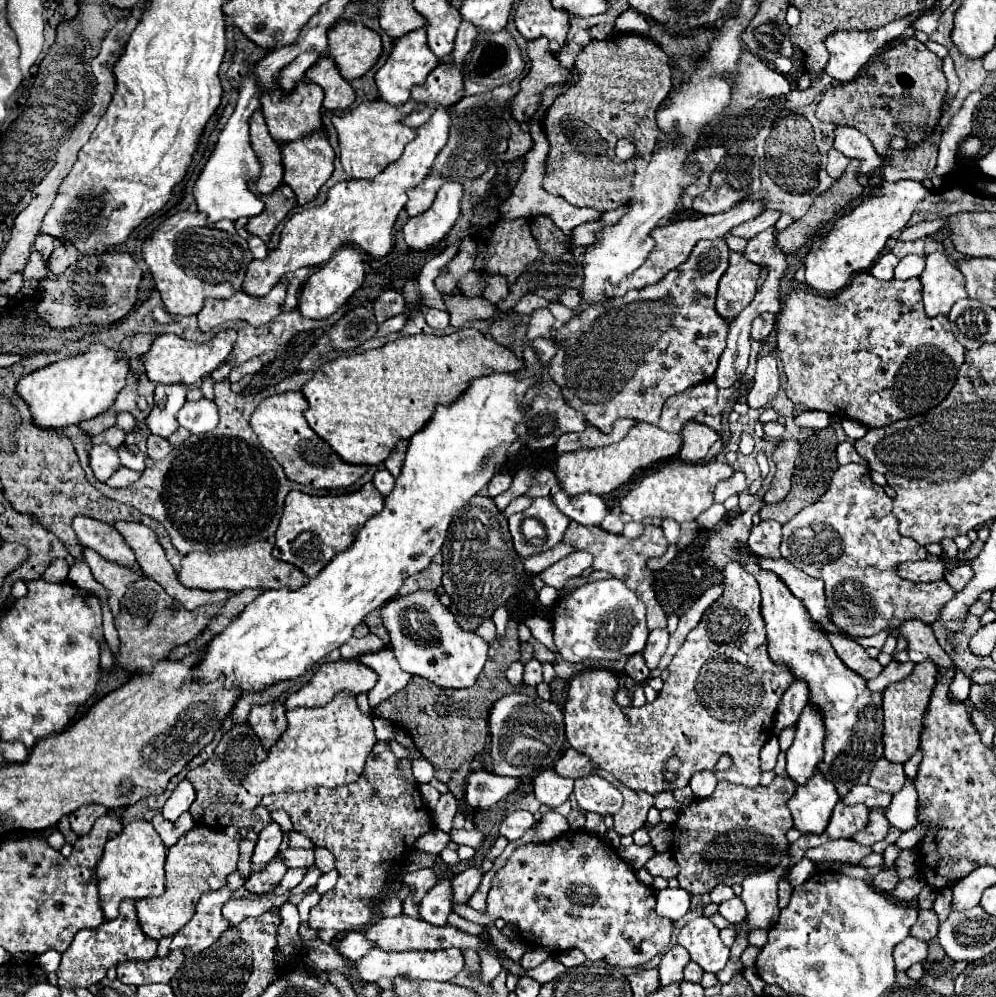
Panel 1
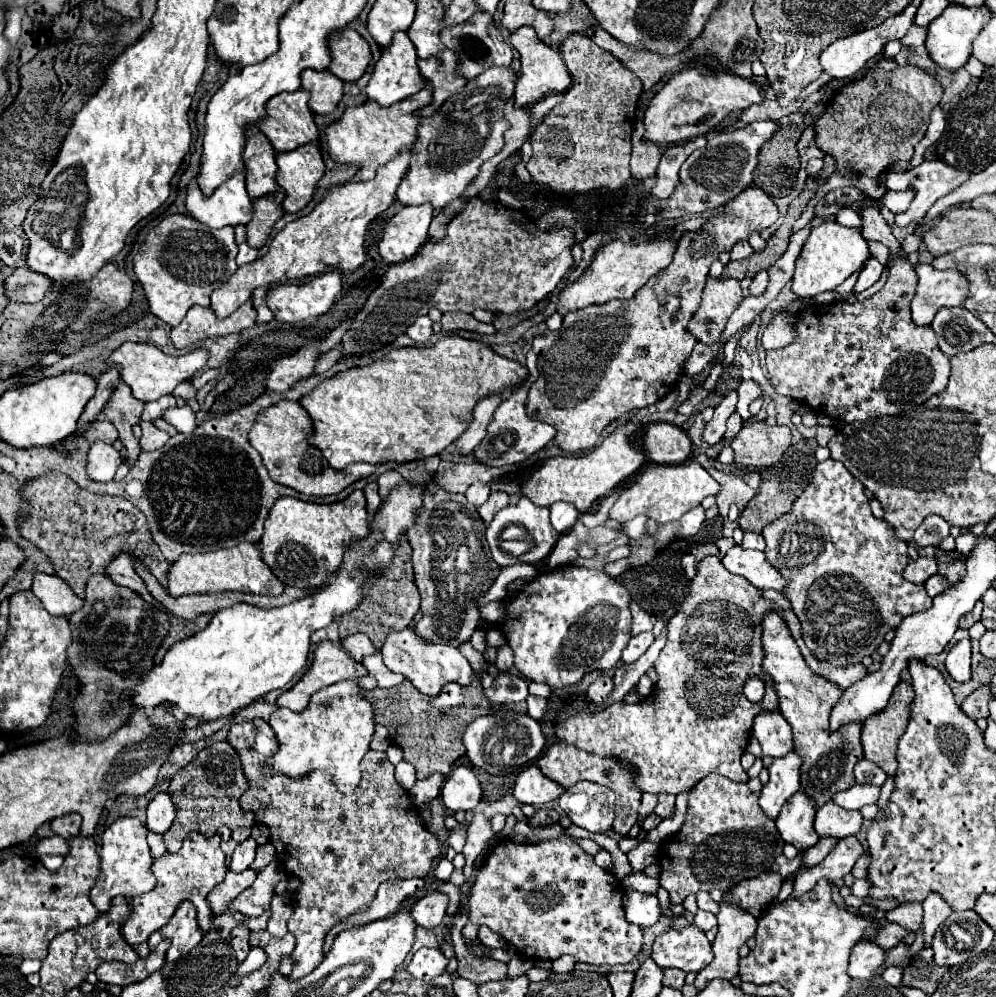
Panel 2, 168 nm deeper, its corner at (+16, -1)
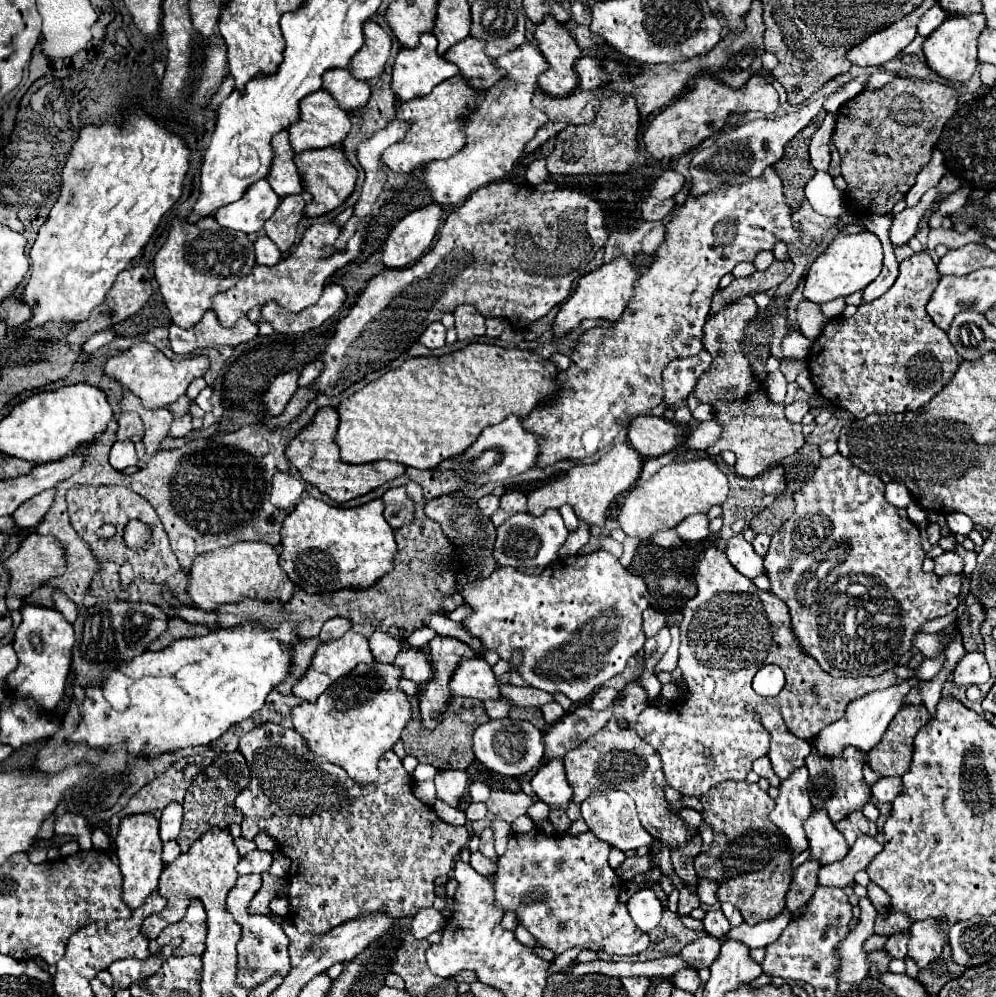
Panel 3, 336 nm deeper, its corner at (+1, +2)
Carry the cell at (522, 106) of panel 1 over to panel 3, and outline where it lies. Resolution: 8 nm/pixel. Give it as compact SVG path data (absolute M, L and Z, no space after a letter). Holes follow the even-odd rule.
M547 17L541 25L537 25L535 41L549 63L547 73L539 77L541 89L553 97L565 97L571 89L575 89L575 85L579 85L575 63L581 57L581 49L577 47L575 37L563 23L555 21L555 17Z

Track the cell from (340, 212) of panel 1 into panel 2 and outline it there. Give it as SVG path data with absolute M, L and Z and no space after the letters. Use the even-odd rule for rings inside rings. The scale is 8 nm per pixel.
M404 148L396 158L378 168L370 182L346 182L328 188L326 196L314 206L310 214L286 224L270 242L268 252L250 264L240 266L232 278L216 292L212 292L212 310L226 318L240 304L244 304L254 288L268 284L286 284L304 276L314 276L330 268L356 270L366 260L364 240L370 222L384 212L396 198L396 188L410 166L412 148Z

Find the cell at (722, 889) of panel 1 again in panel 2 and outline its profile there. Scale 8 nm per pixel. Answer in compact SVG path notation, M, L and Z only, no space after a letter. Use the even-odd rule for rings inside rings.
M698 892L696 894L696 900L698 900L698 908L700 910L708 910L712 914L718 914L718 902L712 900L710 892Z

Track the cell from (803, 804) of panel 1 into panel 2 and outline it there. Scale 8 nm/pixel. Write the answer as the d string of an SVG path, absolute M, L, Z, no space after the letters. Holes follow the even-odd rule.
M796 792L792 800L782 806L776 818L776 828L782 840L796 846L798 850L808 850L814 846L820 840L814 832L814 812L816 806L812 798L804 792Z

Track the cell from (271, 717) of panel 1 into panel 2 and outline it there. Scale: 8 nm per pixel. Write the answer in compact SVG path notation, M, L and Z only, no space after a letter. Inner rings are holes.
M260 718L244 724L234 724L228 732L228 742L238 750L242 768L250 782L250 788L244 792L244 796L240 796L240 806L250 808L256 814L256 822L262 822L270 828L270 842L276 848L276 858L280 860L282 868L302 880L300 890L290 896L294 914L288 920L288 932L296 936L296 948L292 952L294 970L290 978L304 978L324 960L324 938L334 924L360 910L366 910L376 898L376 890L382 882L392 878L424 878L430 872L432 862L442 854L442 846L438 838L420 824L416 806L414 812L400 806L406 790L394 780L394 764L386 758L386 752L366 752L366 758L362 760L362 780L354 796L348 798L336 792L326 772L312 772L312 776L306 776L304 780L266 774L268 770L264 760L276 750L276 736L272 726Z

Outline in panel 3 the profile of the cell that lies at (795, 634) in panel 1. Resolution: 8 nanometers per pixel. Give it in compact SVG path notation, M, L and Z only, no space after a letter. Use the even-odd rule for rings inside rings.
M813 749L805 761L805 767L809 771L809 795L811 795L813 809L817 811L825 809L833 823L841 821L853 811L863 809L863 805L869 801L871 795L869 791L871 787L867 787L867 783L863 781L863 773L861 773L863 765L865 765L865 757L855 749L847 749L843 757L835 757L835 759L819 757L819 753L815 753Z

